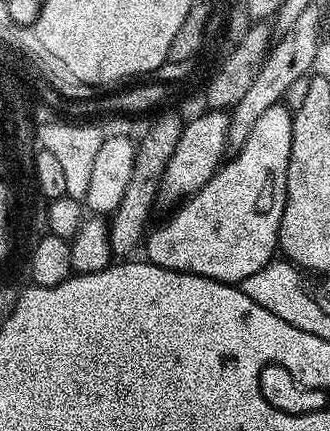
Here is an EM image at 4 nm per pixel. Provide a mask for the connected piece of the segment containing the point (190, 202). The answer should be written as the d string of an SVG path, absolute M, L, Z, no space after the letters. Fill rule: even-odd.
M277 103L264 111L252 127L246 144L232 158L226 159L216 174L194 196L188 197L166 224L161 224L148 233L143 244L143 252L145 250L149 255L146 256L148 263L176 272L190 272L203 278L218 280L220 284L234 286L251 278L251 274L256 274L258 270L263 270L263 266L267 266L269 261L274 259L279 248L277 235L287 198L292 129L293 112L283 103Z

